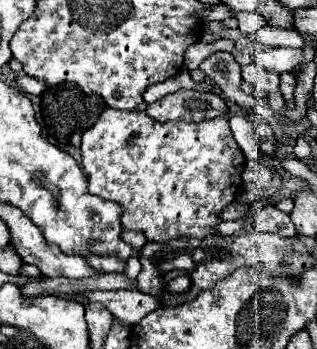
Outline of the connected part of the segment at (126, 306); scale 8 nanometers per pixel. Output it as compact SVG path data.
M127 289L87 291L87 293L77 293L77 295L85 297L87 301L103 303L127 327L133 327L135 323L139 323L141 317L145 317L147 313L151 313L159 307L159 301L155 297L139 293L139 289L133 289L133 291L127 291Z

